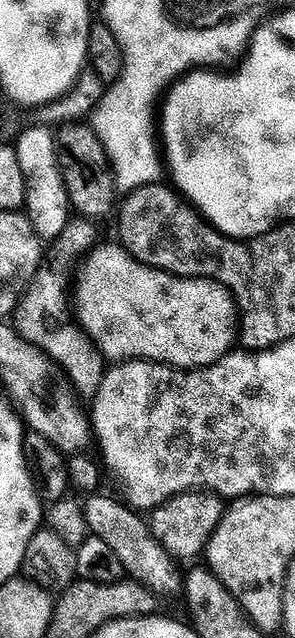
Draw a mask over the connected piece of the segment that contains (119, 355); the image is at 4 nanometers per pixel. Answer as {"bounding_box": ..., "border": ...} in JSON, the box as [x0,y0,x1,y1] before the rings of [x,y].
{"bounding_box":[79,245,239,369],"border":[[[120,245],[98,246],[84,263],[79,321],[106,360],[148,359],[166,367],[196,369],[218,363],[234,350],[239,339],[237,300],[216,279],[174,275],[139,262]]]}

